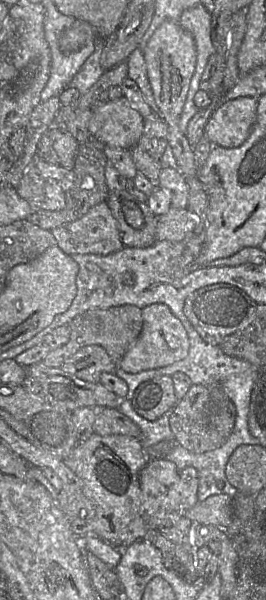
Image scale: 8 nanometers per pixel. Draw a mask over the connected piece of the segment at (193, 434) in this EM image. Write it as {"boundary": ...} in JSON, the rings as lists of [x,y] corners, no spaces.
{"boundary":[[[192,385],[188,393],[177,402],[170,416],[170,427],[174,437],[147,448],[151,459],[164,459],[177,444],[193,453],[205,453],[221,447],[230,437],[236,422],[236,407],[229,401],[227,411],[220,415],[207,416],[207,404],[210,394],[208,386]]]}

